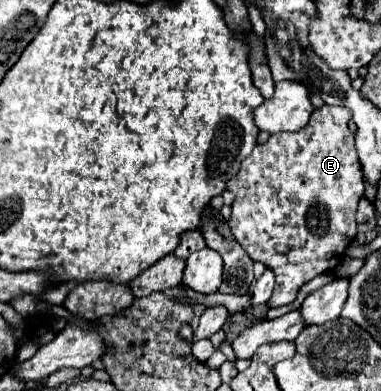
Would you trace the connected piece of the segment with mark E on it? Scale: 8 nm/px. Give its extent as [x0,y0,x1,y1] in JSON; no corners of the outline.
[227,106,363,308]

